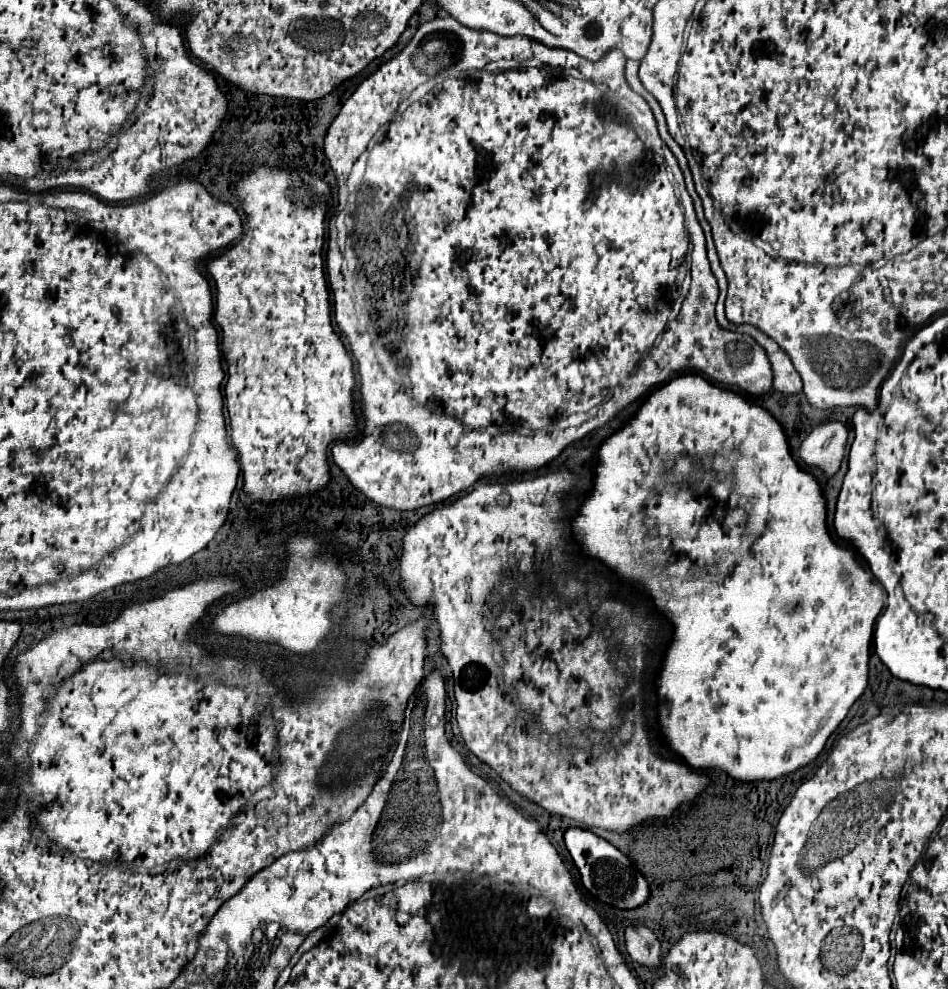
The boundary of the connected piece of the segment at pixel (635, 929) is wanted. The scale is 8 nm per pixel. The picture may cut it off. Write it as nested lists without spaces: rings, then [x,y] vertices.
[[[631,925],[625,929],[627,953],[633,961],[647,969],[661,967],[661,943],[655,933],[643,925]]]

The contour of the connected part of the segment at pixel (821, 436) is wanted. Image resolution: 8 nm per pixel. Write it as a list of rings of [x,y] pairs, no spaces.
[[[839,421],[817,425],[801,443],[799,457],[809,467],[821,469],[827,477],[835,475],[847,443],[847,429]]]

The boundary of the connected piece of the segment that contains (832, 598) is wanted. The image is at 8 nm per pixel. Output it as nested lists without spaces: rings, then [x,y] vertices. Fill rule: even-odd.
[[[701,375],[675,377],[671,383],[651,393],[629,425],[611,435],[599,447],[595,475],[595,487],[583,501],[581,511],[573,521],[575,537],[587,555],[599,557],[607,565],[613,565],[625,581],[645,587],[654,602],[655,611],[661,616],[663,614],[675,627],[673,641],[667,647],[665,661],[657,677],[657,693],[661,699],[659,705],[663,711],[663,715],[659,715],[659,723],[665,743],[671,747],[671,751],[683,757],[689,767],[721,769],[739,781],[777,779],[811,763],[867,687],[873,625],[885,607],[887,595],[883,585],[879,585],[879,581],[875,581],[873,575],[863,569],[853,549],[843,543],[833,543],[825,525],[825,499],[821,487],[813,475],[801,471],[795,465],[781,425],[765,409],[751,405],[737,393],[707,383]],[[603,471],[607,471],[607,477],[601,475]]]

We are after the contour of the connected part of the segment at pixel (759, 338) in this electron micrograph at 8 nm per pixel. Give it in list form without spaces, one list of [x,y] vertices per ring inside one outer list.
[[[715,265],[715,277],[719,281],[719,301],[717,301],[717,321],[723,329],[727,331],[737,331],[737,333],[745,333],[745,335],[751,335],[767,353],[769,357],[769,363],[771,363],[771,369],[773,369],[773,389],[781,391],[781,393],[801,393],[803,389],[803,383],[801,383],[801,377],[799,373],[795,371],[791,359],[787,357],[787,353],[783,349],[779,349],[779,345],[769,339],[765,333],[761,333],[757,327],[751,327],[751,325],[733,325],[727,321],[725,317],[725,309],[723,309],[723,303],[725,303],[725,295],[727,295],[727,281],[725,281],[725,275],[717,275],[719,273],[719,267]]]

